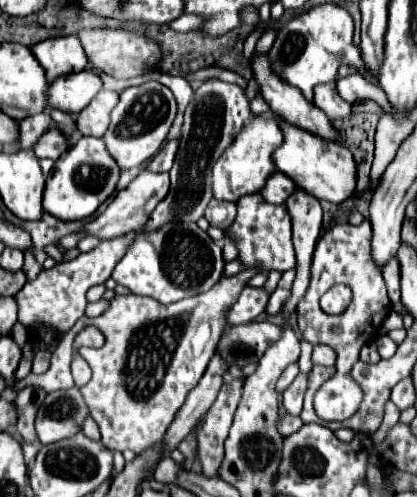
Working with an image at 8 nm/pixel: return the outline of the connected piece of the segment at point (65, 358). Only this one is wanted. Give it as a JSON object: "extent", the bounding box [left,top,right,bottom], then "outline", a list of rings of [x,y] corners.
{"extent":[16,270,252,454],"outline":[[[240,270],[236,276],[222,276],[212,290],[168,306],[162,306],[154,298],[116,294],[104,314],[96,318],[84,316],[64,334],[62,342],[52,352],[50,368],[44,374],[30,372],[16,384],[16,390],[32,384],[42,386],[46,392],[72,388],[72,340],[88,324],[98,326],[106,336],[106,344],[102,348],[78,350],[92,368],[92,378],[80,392],[100,428],[102,444],[110,450],[132,450],[134,454],[140,454],[164,438],[172,418],[184,404],[186,394],[202,378],[216,352],[216,342],[220,342],[220,330],[228,326],[228,322],[224,322],[224,310],[236,302],[250,278],[252,270]]]}

